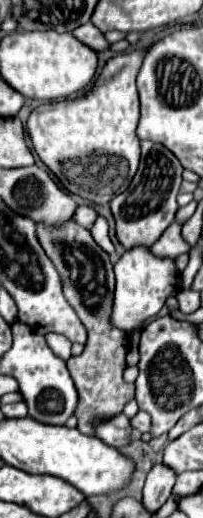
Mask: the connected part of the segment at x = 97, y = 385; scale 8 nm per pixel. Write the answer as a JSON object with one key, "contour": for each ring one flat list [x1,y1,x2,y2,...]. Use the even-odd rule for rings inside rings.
{"contour":[[69,221,61,229,47,229,43,225,37,225,37,237,47,257,53,261,61,275,67,301,73,305,75,313,79,315,81,323,89,333,83,355,71,357,67,361,67,369,79,391,79,405,75,411,75,417,79,421,77,429,85,435,95,435,93,423,119,415,123,407,133,399,135,391,133,383,123,381,123,371,127,367,125,355,129,349,129,335,111,323,111,307,115,293,113,265,109,261,109,255,95,243,91,233,75,221]]}

